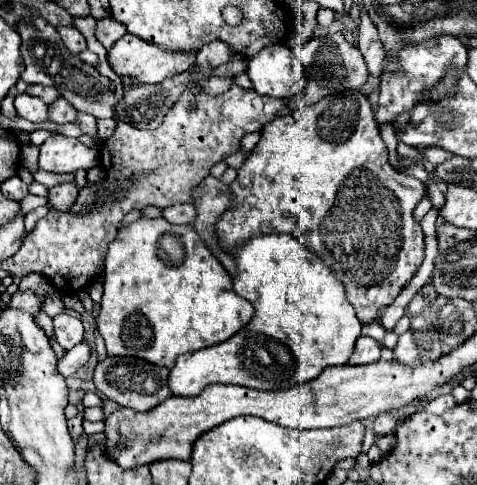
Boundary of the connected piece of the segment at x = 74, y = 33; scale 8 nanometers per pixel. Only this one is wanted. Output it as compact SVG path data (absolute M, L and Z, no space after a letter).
M73 25L57 27L57 33L61 35L65 47L67 47L71 53L81 53L81 51L87 49L87 41L85 41L85 37L83 37Z

